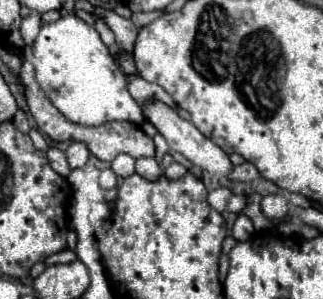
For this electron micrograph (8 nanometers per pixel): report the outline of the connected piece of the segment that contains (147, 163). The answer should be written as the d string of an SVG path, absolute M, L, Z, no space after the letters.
M140 157L140 159L136 159L136 173L146 179L158 179L158 175L162 175L162 169L156 159Z

